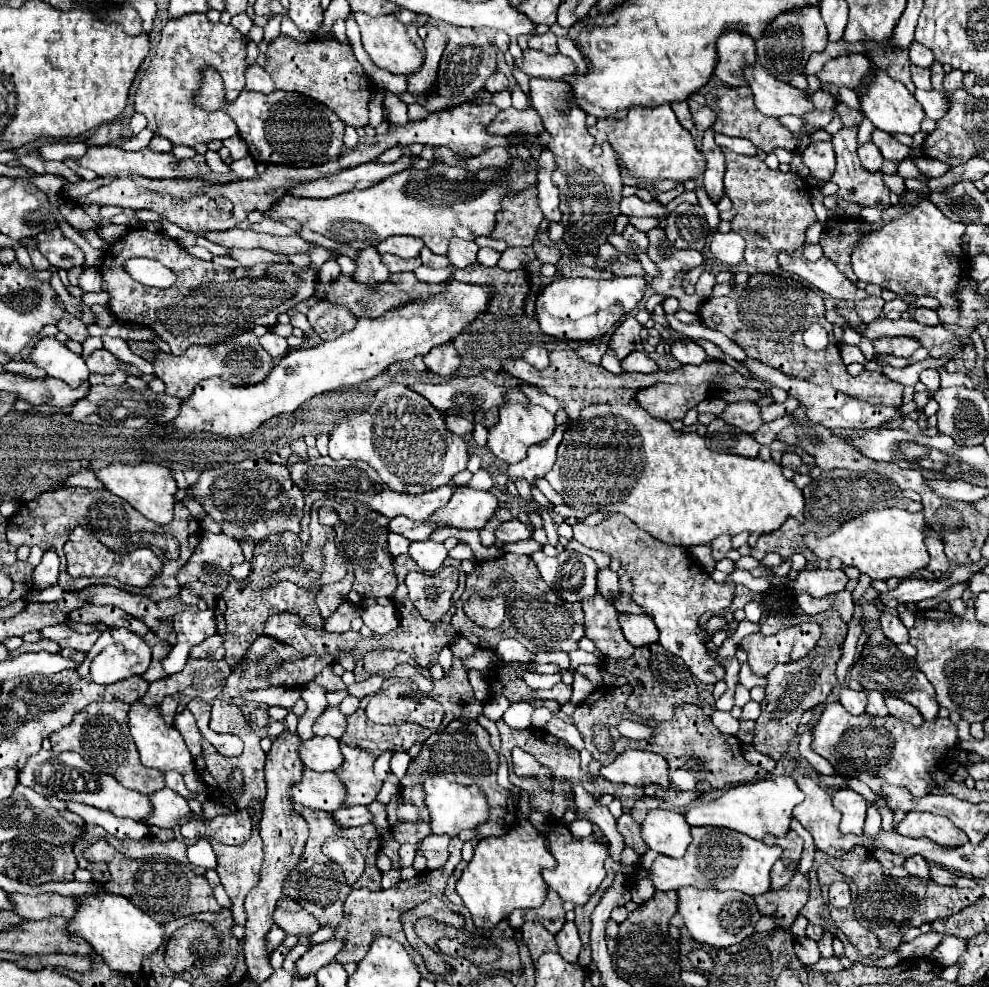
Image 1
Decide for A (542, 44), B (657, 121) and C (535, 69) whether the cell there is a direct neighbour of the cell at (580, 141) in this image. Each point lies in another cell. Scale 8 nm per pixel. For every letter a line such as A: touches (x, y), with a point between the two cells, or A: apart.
A: apart
B: touches (613, 150)
C: touches (546, 77)

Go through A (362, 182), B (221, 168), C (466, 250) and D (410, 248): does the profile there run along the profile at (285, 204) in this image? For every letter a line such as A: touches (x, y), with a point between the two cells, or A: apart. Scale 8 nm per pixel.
A: touches (351, 190)
B: apart
C: touches (457, 237)
D: touches (403, 235)

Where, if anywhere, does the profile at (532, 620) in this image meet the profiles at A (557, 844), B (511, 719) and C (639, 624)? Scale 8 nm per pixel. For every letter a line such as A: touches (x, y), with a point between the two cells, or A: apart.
A: apart
B: apart
C: apart

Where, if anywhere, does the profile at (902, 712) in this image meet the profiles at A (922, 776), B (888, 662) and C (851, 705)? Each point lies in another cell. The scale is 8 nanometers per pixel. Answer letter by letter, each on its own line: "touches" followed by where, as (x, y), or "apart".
A: touches (906, 721)
B: touches (908, 703)
C: apart

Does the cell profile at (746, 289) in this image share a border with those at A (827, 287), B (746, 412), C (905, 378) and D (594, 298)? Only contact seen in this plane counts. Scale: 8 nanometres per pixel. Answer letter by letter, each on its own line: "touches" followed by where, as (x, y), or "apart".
A: touches (818, 291)
B: apart
C: touches (891, 380)
D: apart

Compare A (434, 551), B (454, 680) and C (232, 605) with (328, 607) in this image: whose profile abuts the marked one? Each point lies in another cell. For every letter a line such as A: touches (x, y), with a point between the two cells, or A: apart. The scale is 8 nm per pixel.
A: apart
B: apart
C: touches (317, 605)

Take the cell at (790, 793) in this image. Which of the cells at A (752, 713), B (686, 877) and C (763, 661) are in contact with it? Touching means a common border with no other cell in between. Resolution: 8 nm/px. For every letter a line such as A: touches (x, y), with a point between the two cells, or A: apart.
A: apart
B: touches (731, 829)
C: apart

